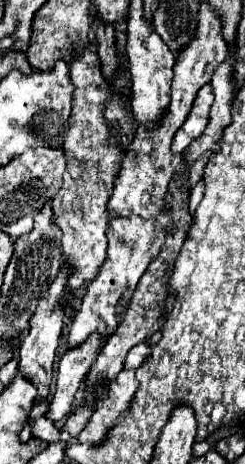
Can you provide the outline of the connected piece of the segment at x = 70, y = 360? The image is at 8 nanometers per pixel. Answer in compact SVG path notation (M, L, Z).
M93 333L85 343L81 343L77 349L71 349L63 355L59 363L59 375L55 385L55 395L51 399L51 405L45 413L47 419L59 421L65 419L71 413L75 393L81 385L81 381L87 377L95 357L101 351L101 337Z

